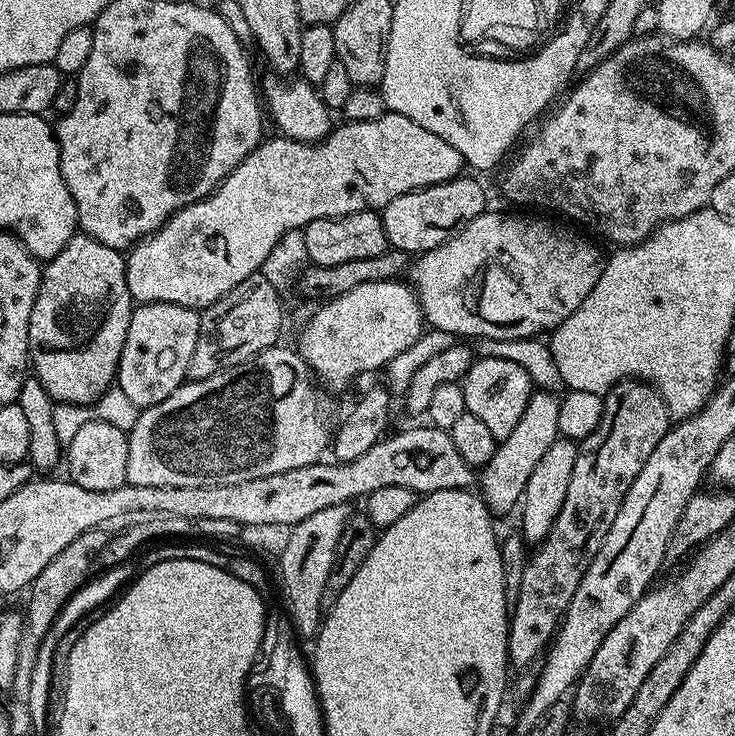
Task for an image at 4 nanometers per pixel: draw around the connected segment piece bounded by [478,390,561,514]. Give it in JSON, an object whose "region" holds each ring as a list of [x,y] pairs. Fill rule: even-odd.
{"region":[[[552,390],[533,391],[532,397],[526,402],[526,408],[518,426],[510,433],[510,438],[497,443],[490,462],[483,465],[478,476],[478,492],[489,512],[499,514],[508,512],[519,505],[526,486],[526,478],[538,466],[538,461],[546,455],[546,450],[554,446],[554,442],[560,436],[558,428],[558,412],[561,397]]]}

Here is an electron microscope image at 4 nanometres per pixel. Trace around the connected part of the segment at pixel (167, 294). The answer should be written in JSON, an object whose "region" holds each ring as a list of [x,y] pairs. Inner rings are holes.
{"region":[[[385,111],[382,116],[374,121],[350,121],[340,122],[340,125],[333,127],[323,140],[315,142],[305,142],[303,140],[289,140],[283,134],[276,134],[273,140],[265,139],[251,154],[240,163],[225,180],[217,186],[216,191],[206,197],[205,200],[194,202],[182,210],[178,210],[168,219],[158,231],[153,232],[151,236],[146,236],[142,240],[136,241],[132,245],[126,256],[124,266],[124,277],[128,283],[128,289],[136,304],[149,304],[150,302],[174,302],[178,306],[190,306],[197,310],[209,308],[214,302],[218,302],[234,286],[238,286],[246,278],[257,275],[260,267],[270,254],[271,248],[275,245],[284,232],[303,230],[310,222],[318,218],[330,218],[331,216],[345,216],[355,212],[366,212],[369,210],[383,210],[394,198],[398,198],[407,192],[415,192],[417,188],[429,188],[435,184],[441,184],[447,180],[454,180],[465,171],[464,156],[446,142],[446,138],[438,138],[438,134],[430,134],[430,130],[422,130],[418,122],[410,122],[397,112]]]}

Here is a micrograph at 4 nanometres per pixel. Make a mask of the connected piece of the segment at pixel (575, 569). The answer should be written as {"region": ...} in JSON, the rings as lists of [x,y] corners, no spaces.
{"region":[[[620,380],[608,392],[603,393],[604,409],[601,421],[592,433],[578,444],[578,458],[574,462],[574,474],[570,474],[570,486],[566,486],[566,502],[558,510],[548,538],[541,540],[532,560],[524,564],[524,573],[520,576],[520,589],[514,592],[514,607],[508,622],[508,658],[513,669],[524,668],[531,660],[536,661],[552,643],[564,612],[570,606],[570,598],[574,598],[574,590],[578,590],[578,582],[582,582],[582,574],[590,566],[596,552],[602,546],[614,518],[618,518],[618,510],[634,482],[646,466],[646,458],[654,454],[654,446],[662,442],[669,430],[670,417],[668,407],[662,397],[651,384],[643,380]]]}

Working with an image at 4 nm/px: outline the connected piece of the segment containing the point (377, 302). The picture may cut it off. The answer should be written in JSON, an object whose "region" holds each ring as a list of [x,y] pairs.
{"region":[[[400,280],[366,282],[366,286],[354,286],[354,290],[346,290],[346,294],[333,296],[324,303],[329,304],[322,305],[309,318],[308,325],[300,336],[298,351],[312,369],[315,379],[325,389],[333,388],[336,392],[342,391],[351,380],[358,379],[363,372],[372,372],[375,368],[383,369],[392,358],[401,354],[402,350],[406,350],[416,340],[421,339],[420,331],[426,328],[424,313],[420,311],[415,291]]]}

